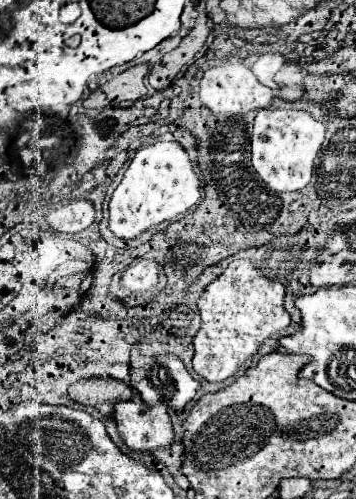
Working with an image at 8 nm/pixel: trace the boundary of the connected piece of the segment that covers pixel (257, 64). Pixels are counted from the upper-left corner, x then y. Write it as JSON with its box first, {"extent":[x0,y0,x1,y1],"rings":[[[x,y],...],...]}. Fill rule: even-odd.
{"extent":[246,53,285,89],"rings":[[[267,53],[261,57],[249,57],[246,59],[251,65],[251,71],[257,75],[257,79],[262,85],[271,89],[276,89],[277,84],[274,81],[274,75],[281,69],[285,57],[279,53]]]}

